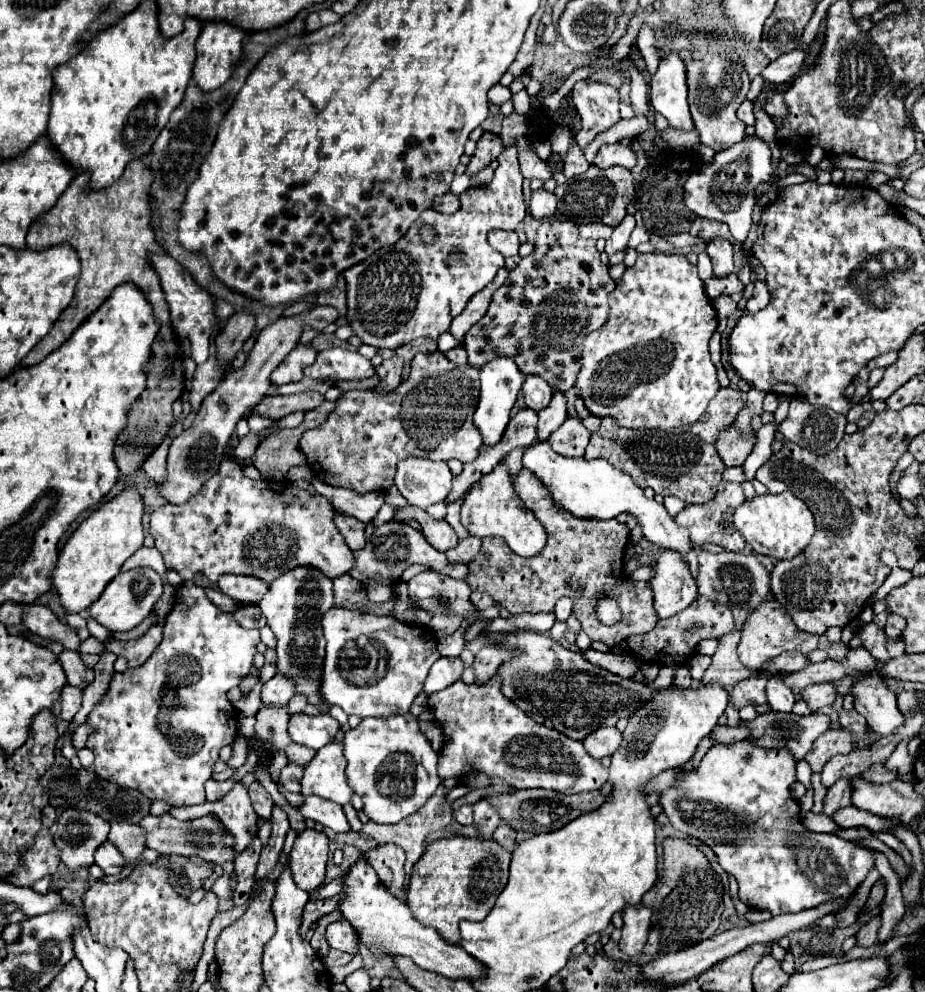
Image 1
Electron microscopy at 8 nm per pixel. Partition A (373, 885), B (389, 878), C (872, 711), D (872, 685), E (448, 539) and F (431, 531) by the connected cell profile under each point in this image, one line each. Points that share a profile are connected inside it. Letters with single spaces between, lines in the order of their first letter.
A
B
C D
E F

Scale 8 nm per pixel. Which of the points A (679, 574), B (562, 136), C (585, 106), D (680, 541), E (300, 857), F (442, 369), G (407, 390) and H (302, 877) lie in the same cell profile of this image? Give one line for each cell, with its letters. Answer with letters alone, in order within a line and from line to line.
A
B
C
D
E H
F G

